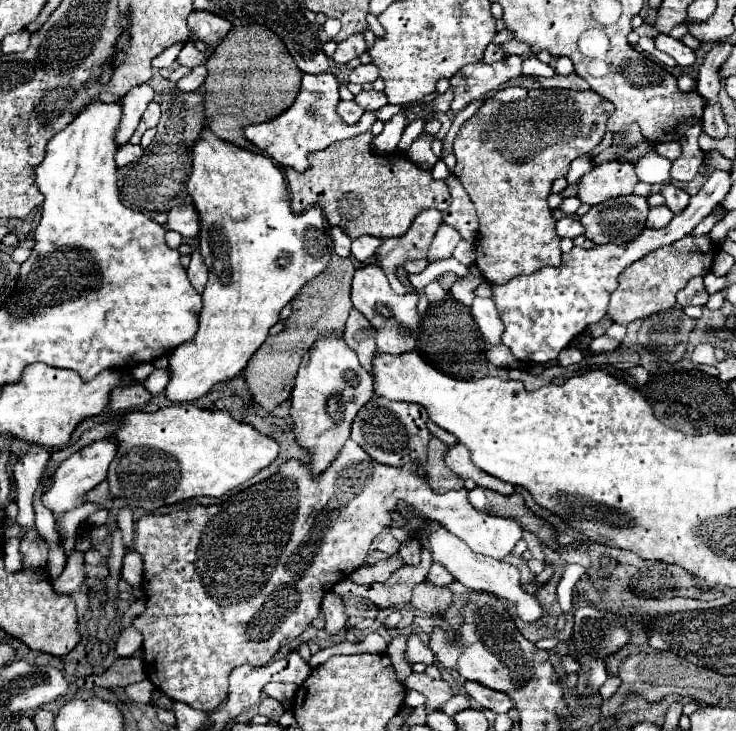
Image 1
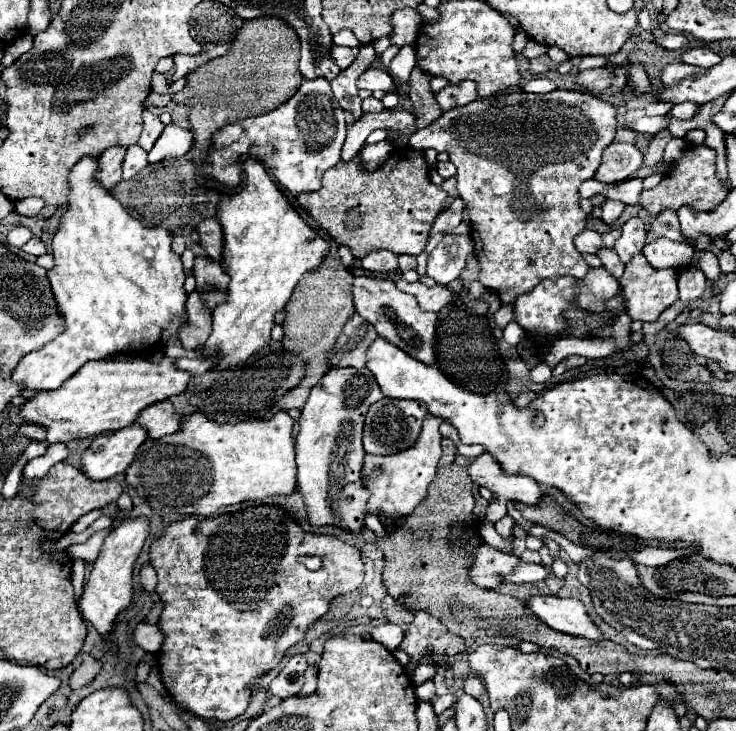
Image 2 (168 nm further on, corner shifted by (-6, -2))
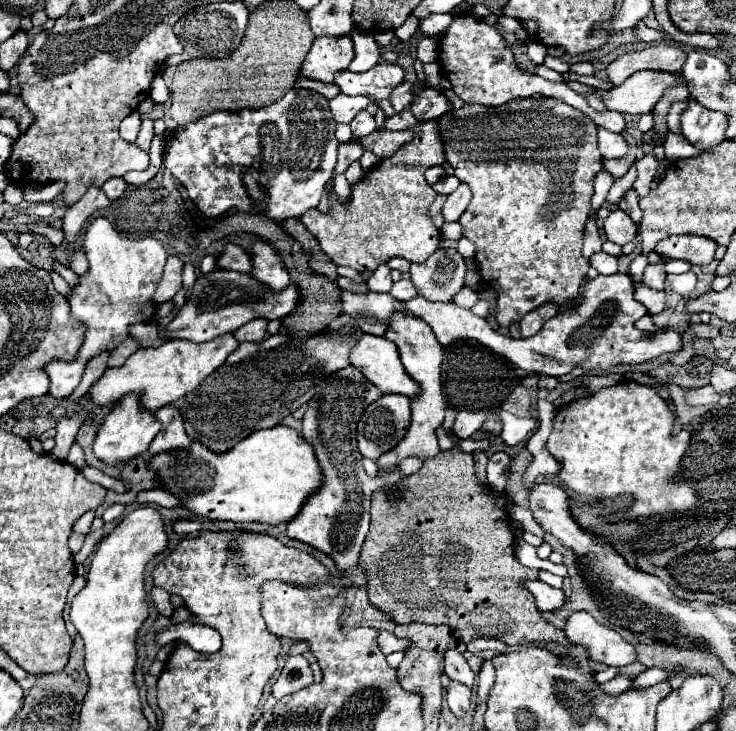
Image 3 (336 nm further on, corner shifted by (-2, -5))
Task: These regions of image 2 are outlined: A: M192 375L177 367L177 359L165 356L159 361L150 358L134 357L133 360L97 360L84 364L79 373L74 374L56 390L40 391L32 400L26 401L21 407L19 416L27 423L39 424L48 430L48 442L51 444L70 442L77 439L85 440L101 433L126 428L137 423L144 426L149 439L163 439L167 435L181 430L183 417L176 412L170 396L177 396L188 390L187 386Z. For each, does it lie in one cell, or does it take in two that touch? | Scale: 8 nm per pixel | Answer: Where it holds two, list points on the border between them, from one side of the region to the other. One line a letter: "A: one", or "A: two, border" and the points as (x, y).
A: two, border (168, 400), (150, 405), (138, 416), (135, 420), (136, 422)

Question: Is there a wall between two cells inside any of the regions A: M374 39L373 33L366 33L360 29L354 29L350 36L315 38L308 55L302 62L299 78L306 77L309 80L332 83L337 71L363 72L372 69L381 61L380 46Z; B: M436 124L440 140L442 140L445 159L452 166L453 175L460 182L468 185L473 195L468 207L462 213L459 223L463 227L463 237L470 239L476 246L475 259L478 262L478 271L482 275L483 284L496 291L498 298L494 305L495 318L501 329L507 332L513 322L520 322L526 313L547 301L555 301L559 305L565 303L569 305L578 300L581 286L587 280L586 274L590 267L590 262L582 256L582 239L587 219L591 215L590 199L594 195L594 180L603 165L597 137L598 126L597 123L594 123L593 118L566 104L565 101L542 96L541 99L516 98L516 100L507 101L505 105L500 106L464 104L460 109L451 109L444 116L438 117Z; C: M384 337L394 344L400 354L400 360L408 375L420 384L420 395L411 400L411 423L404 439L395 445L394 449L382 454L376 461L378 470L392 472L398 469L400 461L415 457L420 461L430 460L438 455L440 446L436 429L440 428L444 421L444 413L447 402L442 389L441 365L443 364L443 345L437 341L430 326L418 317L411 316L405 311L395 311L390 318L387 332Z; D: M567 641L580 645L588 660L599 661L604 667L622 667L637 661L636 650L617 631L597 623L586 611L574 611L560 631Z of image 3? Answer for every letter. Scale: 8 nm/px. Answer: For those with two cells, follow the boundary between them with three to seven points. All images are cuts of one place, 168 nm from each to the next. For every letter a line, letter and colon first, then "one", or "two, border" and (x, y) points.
A: two, border (350, 36), (354, 54), (349, 62), (348, 69)
B: one
C: one
D: one

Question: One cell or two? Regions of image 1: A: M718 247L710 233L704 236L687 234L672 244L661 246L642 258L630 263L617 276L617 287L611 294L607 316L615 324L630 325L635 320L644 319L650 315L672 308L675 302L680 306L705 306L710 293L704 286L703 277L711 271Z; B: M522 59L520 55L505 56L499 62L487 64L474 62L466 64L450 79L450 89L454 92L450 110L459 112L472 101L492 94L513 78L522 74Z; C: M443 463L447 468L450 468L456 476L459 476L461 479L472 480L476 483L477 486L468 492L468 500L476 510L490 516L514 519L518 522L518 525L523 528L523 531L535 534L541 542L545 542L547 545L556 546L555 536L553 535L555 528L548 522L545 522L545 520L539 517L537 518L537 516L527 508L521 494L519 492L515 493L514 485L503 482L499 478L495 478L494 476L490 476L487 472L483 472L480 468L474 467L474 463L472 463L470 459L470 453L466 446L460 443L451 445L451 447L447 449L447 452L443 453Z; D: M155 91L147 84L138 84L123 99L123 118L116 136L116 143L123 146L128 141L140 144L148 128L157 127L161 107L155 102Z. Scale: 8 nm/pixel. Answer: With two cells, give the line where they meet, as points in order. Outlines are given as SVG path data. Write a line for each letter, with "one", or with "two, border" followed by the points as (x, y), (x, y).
A: two, border (702, 277), (693, 277), (675, 295), (676, 301)
B: one
C: two, border (477, 486), (479, 485), (502, 494), (514, 493)
D: two, border (153, 101), (145, 107), (137, 125), (132, 130), (129, 140)

